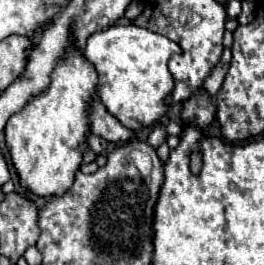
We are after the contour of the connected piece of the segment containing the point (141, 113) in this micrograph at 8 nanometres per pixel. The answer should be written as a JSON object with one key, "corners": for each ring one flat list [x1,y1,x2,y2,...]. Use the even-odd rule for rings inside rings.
{"corners":[[127,24,111,26,107,30,91,34,83,56,95,66,99,74,97,96,103,106,125,128,137,130,157,124,159,118,167,112,163,98,173,90,173,78,167,70,167,60,171,58,171,54,177,52,181,52,181,48,173,40,145,28]]}

